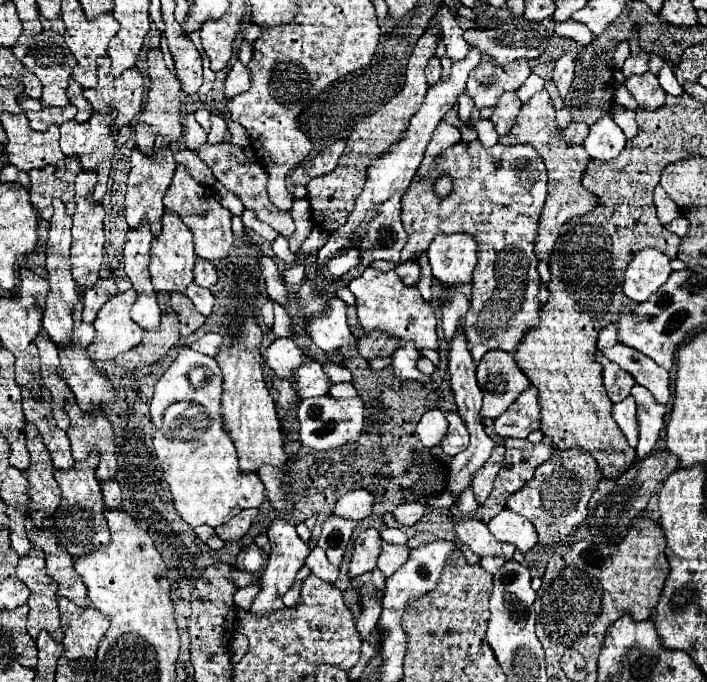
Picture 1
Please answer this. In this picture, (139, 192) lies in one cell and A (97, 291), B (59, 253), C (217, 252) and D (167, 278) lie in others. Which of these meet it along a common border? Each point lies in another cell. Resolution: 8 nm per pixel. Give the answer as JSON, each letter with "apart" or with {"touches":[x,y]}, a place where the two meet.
{"A":"apart","B":"apart","C":{"touches":[168,187]},"D":{"touches":[160,225]}}

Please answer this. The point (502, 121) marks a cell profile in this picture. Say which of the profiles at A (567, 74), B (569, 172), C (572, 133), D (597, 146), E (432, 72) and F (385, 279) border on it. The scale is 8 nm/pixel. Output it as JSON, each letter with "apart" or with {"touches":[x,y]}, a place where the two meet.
{"A":"apart","B":{"touches":[514,122]},"C":"apart","D":"apart","E":"apart","F":"apart"}

